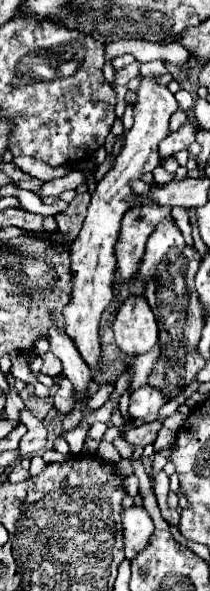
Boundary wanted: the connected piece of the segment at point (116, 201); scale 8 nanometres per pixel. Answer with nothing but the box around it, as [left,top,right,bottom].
[63,75,179,369]

